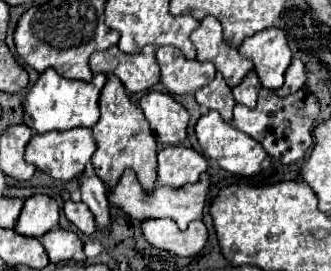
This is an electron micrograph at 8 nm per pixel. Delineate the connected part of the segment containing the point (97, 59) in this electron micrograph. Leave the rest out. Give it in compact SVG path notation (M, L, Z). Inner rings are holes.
M116 46L104 52L94 52L90 56L90 68L94 74L118 76L130 92L146 92L160 80L154 46L146 46L138 54L124 54Z

